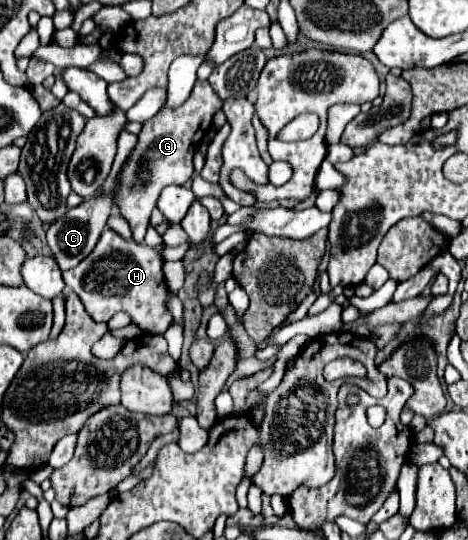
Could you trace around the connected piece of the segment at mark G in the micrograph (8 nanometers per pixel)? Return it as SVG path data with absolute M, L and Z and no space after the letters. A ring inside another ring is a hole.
M196 80L188 100L182 106L162 108L154 118L142 124L142 130L138 132L138 142L132 148L126 162L122 164L120 182L112 198L120 216L128 220L134 242L144 242L144 234L150 222L150 212L156 208L160 192L170 184L182 186L192 178L194 174L192 156L196 144L202 140L208 126L212 126L212 118L220 108L222 100L212 90L212 86L206 80Z

